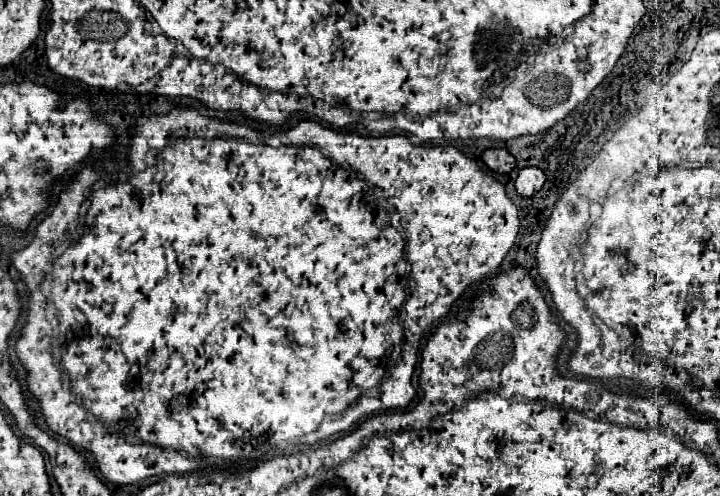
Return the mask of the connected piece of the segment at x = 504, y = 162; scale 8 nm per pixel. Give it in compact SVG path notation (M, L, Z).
M489 148L483 152L481 160L487 164L491 172L509 174L515 168L515 158L505 148Z

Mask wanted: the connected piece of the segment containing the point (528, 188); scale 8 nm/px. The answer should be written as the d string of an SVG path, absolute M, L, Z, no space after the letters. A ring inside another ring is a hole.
M523 168L517 176L517 182L515 182L515 188L517 188L517 194L519 196L533 196L535 192L541 190L541 186L545 184L545 174L539 170L539 168Z

